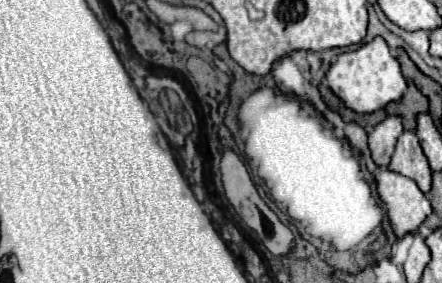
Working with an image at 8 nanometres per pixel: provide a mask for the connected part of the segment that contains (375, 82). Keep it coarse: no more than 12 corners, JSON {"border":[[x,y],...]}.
{"border":[[384,38],[344,52],[326,72],[346,108],[400,100],[406,80]]}

